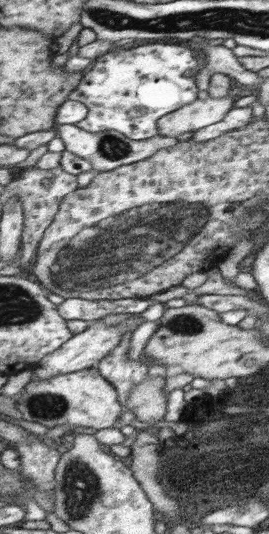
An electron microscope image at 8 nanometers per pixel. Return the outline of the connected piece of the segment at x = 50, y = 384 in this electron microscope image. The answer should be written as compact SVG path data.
M96 367L69 374L58 374L48 379L36 378L35 373L35 378L17 398L20 399L17 405L18 410L22 412L24 418L30 422L40 423L48 427L48 429L61 425L80 426L92 428L97 431L112 429L114 423L116 423L124 413L121 401L118 400L117 388L115 388Z

